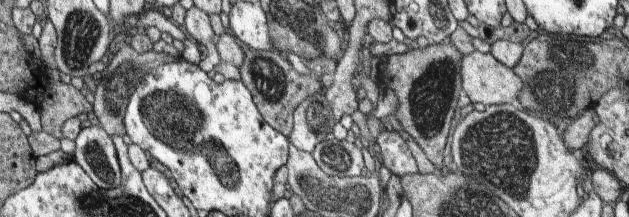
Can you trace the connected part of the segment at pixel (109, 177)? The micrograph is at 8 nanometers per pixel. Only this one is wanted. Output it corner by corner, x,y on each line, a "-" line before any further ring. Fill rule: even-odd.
98,126
82,128
75,139
76,149
73,160
77,161
90,175
92,181
96,182
102,189
118,188
121,184
121,167
116,148
112,138

